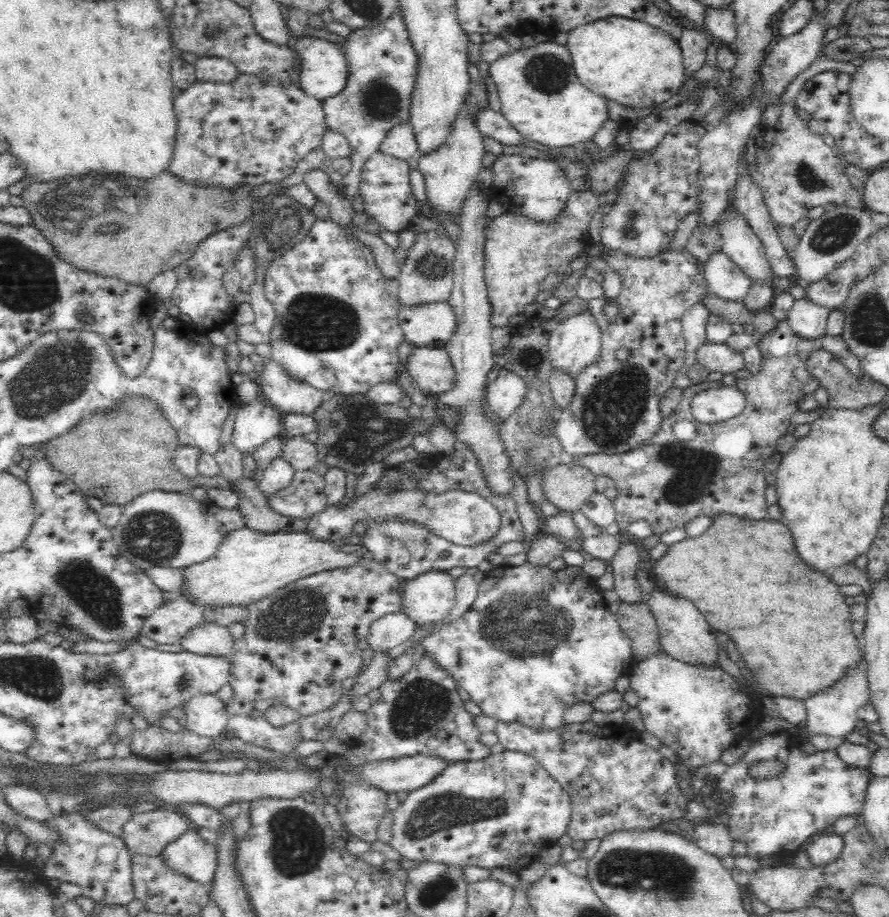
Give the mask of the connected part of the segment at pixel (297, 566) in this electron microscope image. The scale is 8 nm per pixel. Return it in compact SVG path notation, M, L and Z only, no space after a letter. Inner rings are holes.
M250 528L228 532L215 556L184 569L189 599L197 604L247 605L272 594L284 585L326 570L348 567L359 561L356 553L342 552L333 541L316 538L308 530L282 529L260 533Z

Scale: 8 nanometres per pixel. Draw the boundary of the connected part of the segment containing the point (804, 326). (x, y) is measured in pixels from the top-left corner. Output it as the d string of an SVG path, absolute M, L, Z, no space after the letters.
M802 298L794 300L787 312L790 328L802 339L819 339L825 335L830 309Z

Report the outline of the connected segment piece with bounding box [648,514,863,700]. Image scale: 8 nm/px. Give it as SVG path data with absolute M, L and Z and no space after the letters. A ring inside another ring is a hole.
M726 514L712 520L701 536L672 544L660 560L648 565L653 582L691 600L713 630L730 637L754 680L772 697L805 700L836 686L840 679L860 669L863 657L858 650L858 637L852 633L853 620L845 596L828 574L802 561L786 524L769 518L750 521Z

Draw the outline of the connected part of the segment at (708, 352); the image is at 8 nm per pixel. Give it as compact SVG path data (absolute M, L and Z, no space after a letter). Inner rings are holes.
M704 343L694 350L696 363L704 366L710 372L721 372L729 380L734 372L745 368L741 352L736 352L724 344Z

